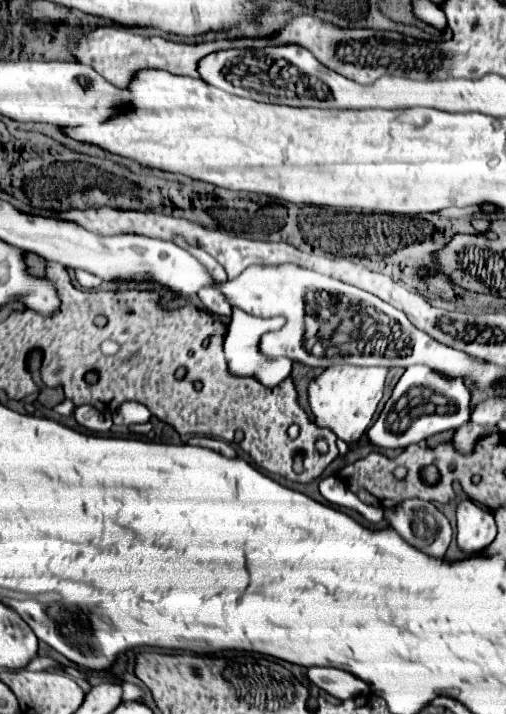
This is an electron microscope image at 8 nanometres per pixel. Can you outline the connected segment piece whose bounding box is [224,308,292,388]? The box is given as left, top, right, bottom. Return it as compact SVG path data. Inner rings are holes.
M238 308L232 312L230 326L228 326L228 336L224 340L224 354L228 362L228 372L234 376L252 376L266 388L274 388L292 374L292 362L290 360L264 360L260 352L256 350L256 344L260 336L268 330L276 330L284 326L284 318L270 318L270 320L260 320L256 316L248 316L246 312L240 312Z

